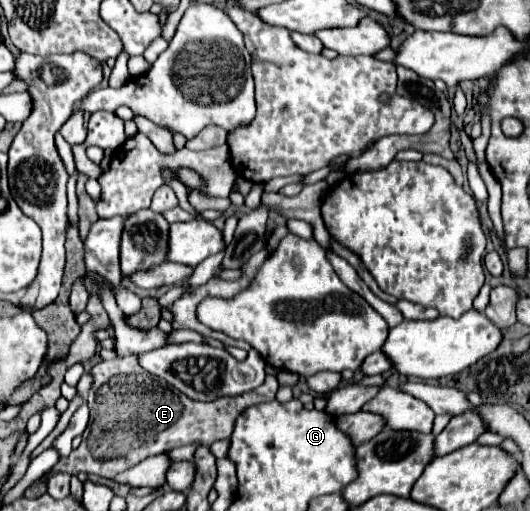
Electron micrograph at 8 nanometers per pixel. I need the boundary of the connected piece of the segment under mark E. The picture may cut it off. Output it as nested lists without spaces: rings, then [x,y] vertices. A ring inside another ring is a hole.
[[[132,356],[102,360],[92,368],[92,372],[94,384],[86,394],[90,422],[82,434],[82,444],[68,456],[60,458],[52,472],[86,472],[98,474],[102,478],[114,478],[116,474],[132,468],[148,456],[194,442],[210,446],[216,440],[230,438],[234,420],[244,408],[250,404],[274,400],[278,390],[276,376],[266,376],[266,384],[254,392],[244,392],[240,396],[222,396],[212,402],[198,402],[168,384],[162,386],[158,382],[150,382],[150,374],[138,368],[138,362]]]

